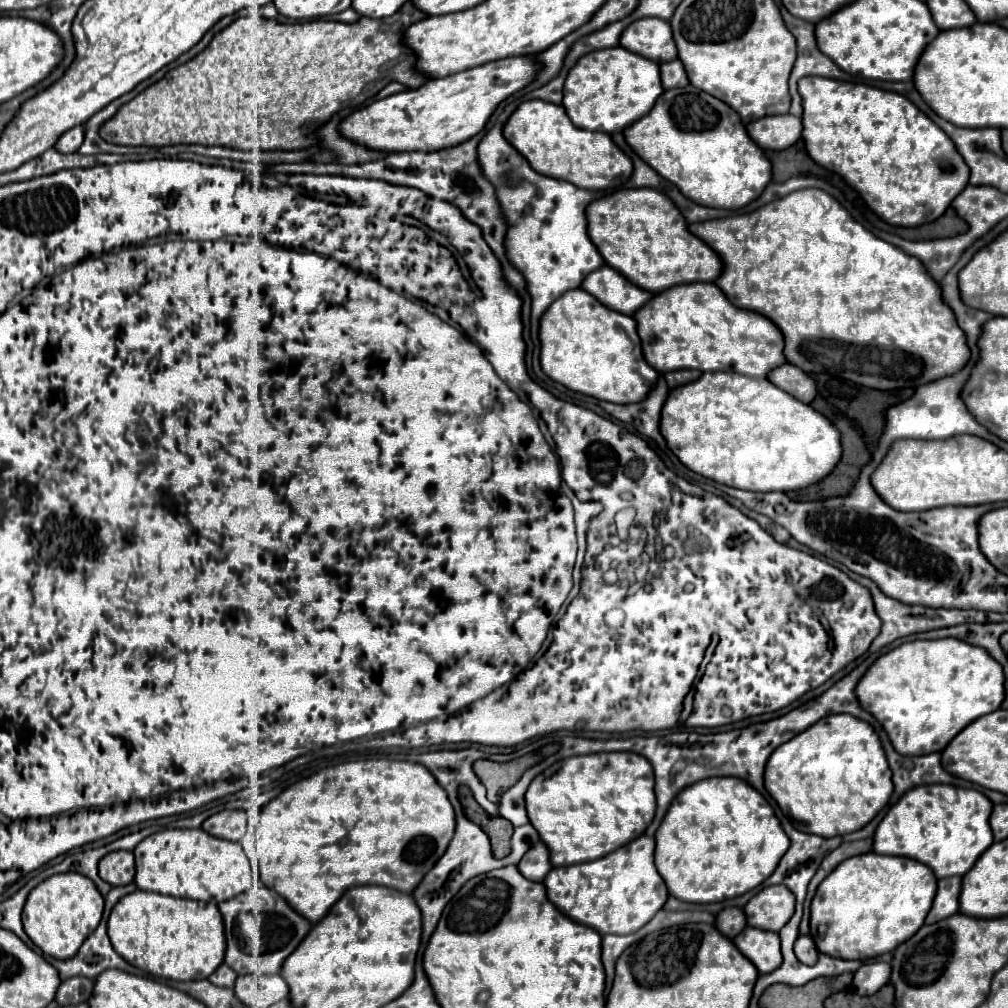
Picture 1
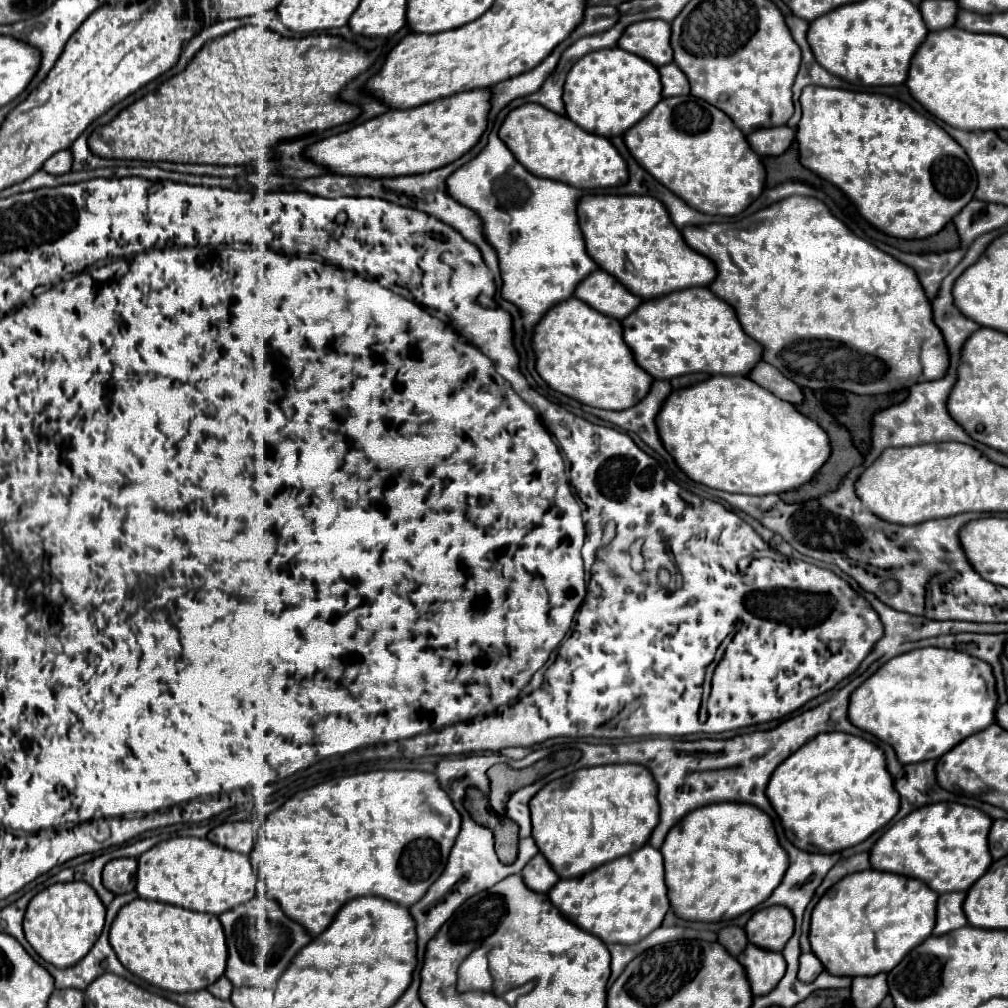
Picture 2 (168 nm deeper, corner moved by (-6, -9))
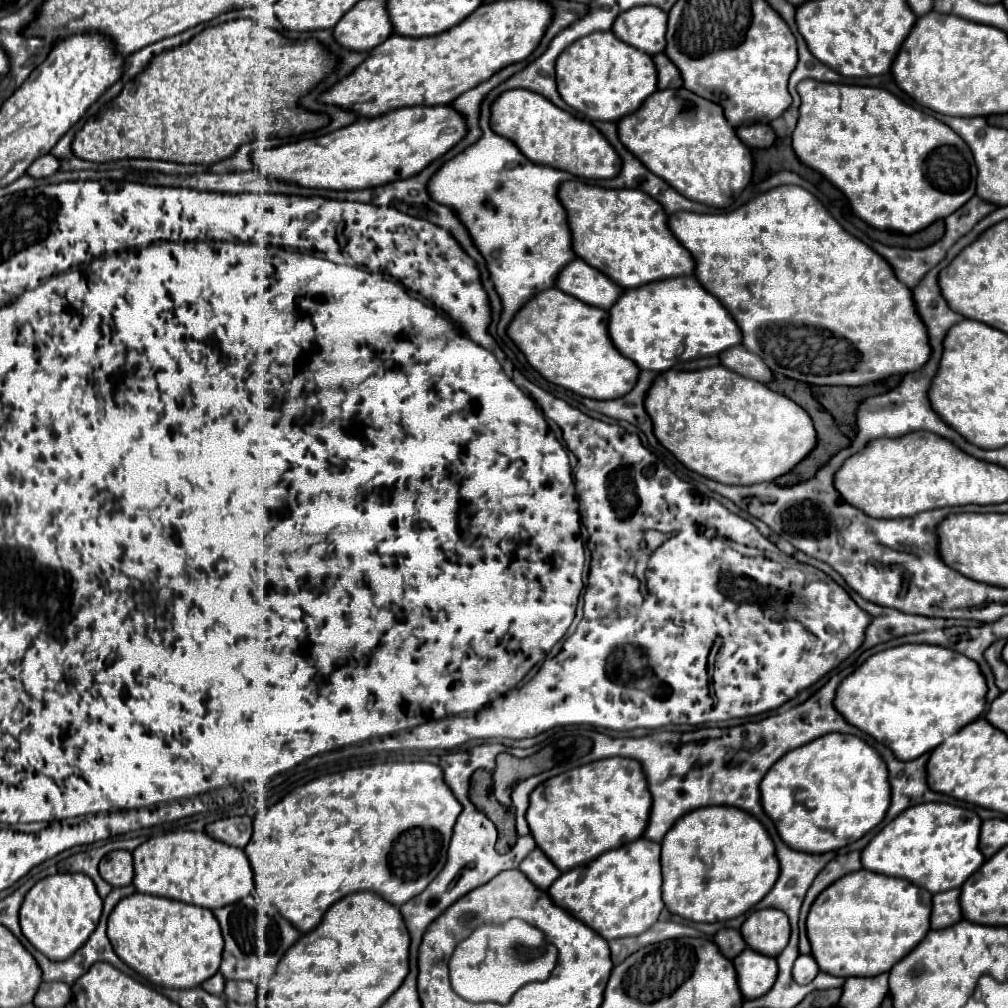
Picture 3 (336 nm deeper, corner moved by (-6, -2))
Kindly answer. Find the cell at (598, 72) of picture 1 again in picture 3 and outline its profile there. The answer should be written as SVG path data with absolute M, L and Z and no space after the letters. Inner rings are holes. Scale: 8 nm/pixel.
M611 30L593 32L587 38L573 42L559 54L555 70L559 70L557 88L561 98L573 110L583 112L591 122L617 122L619 118L635 112L643 100L657 90L657 70L651 56L623 44Z

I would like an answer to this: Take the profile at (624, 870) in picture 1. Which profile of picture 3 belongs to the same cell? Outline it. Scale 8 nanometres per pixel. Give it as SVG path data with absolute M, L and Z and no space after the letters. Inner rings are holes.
M637 838L621 848L609 850L599 858L581 864L569 872L563 872L555 884L547 890L551 900L571 916L599 932L605 940L627 938L643 934L651 924L657 922L663 900L661 900L661 846L647 838Z

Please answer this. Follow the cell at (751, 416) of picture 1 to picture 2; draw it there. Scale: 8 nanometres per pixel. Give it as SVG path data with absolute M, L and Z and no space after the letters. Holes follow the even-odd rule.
M713 375L707 381L673 391L657 415L657 429L667 453L689 479L727 493L777 495L793 491L809 483L831 457L829 435L813 419L799 413L795 405L759 387L749 377Z

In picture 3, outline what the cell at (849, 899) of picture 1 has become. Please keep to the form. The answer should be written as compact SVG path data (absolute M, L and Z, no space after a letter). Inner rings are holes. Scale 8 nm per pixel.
M857 870L851 872L829 888L825 888L813 902L807 916L807 936L811 944L811 956L815 958L821 972L831 976L877 976L879 972L889 972L923 936L929 932L931 916L931 894L915 884L909 884L903 878L891 878L885 874Z

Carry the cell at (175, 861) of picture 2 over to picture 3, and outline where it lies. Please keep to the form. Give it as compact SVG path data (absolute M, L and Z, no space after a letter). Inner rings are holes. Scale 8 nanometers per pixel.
M176 830L155 836L133 850L137 892L173 898L201 908L221 908L249 896L255 888L251 864L241 848L209 838L205 832Z

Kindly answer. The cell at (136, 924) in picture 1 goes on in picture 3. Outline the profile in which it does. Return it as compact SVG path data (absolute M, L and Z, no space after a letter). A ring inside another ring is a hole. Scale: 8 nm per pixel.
M139 892L123 898L109 914L107 936L115 954L129 968L167 988L195 988L211 978L221 964L223 938L213 912L169 898Z

